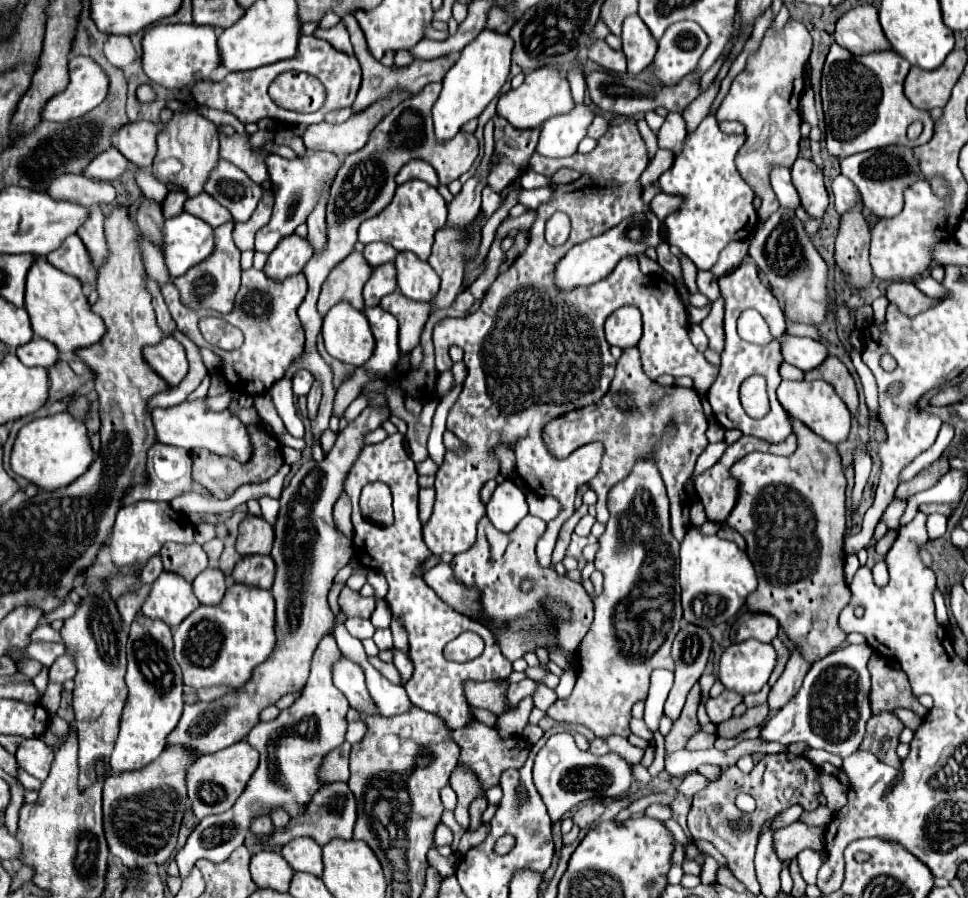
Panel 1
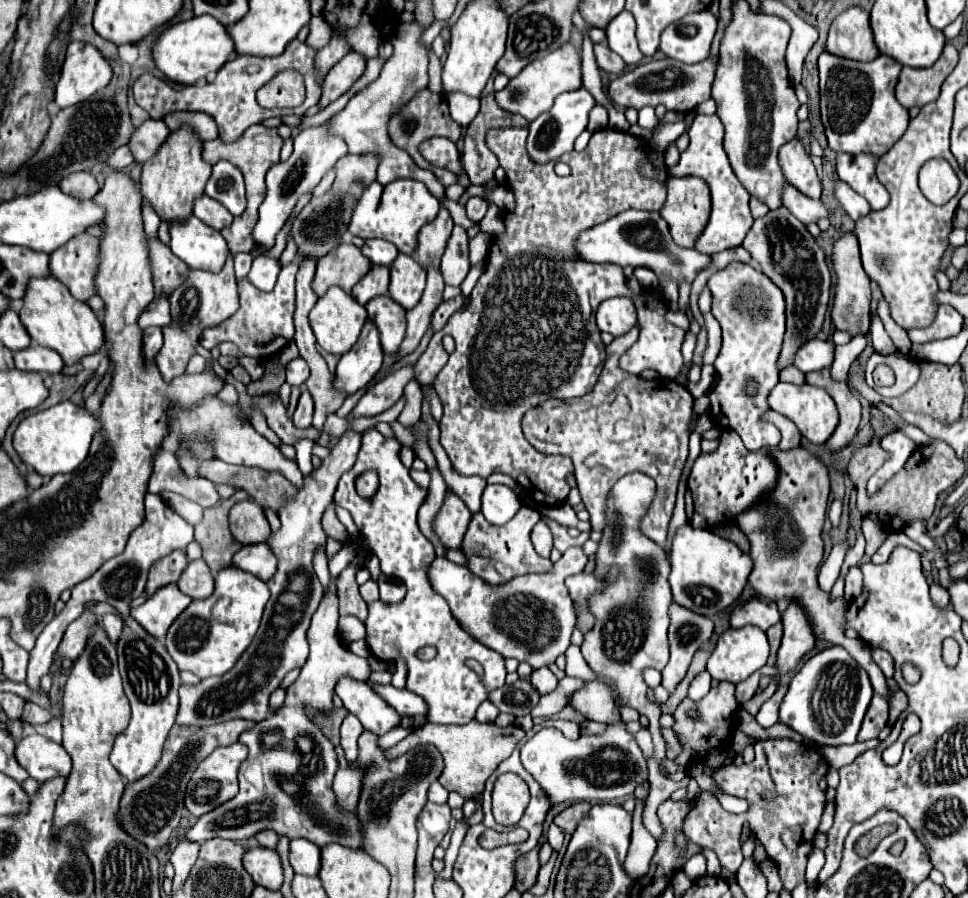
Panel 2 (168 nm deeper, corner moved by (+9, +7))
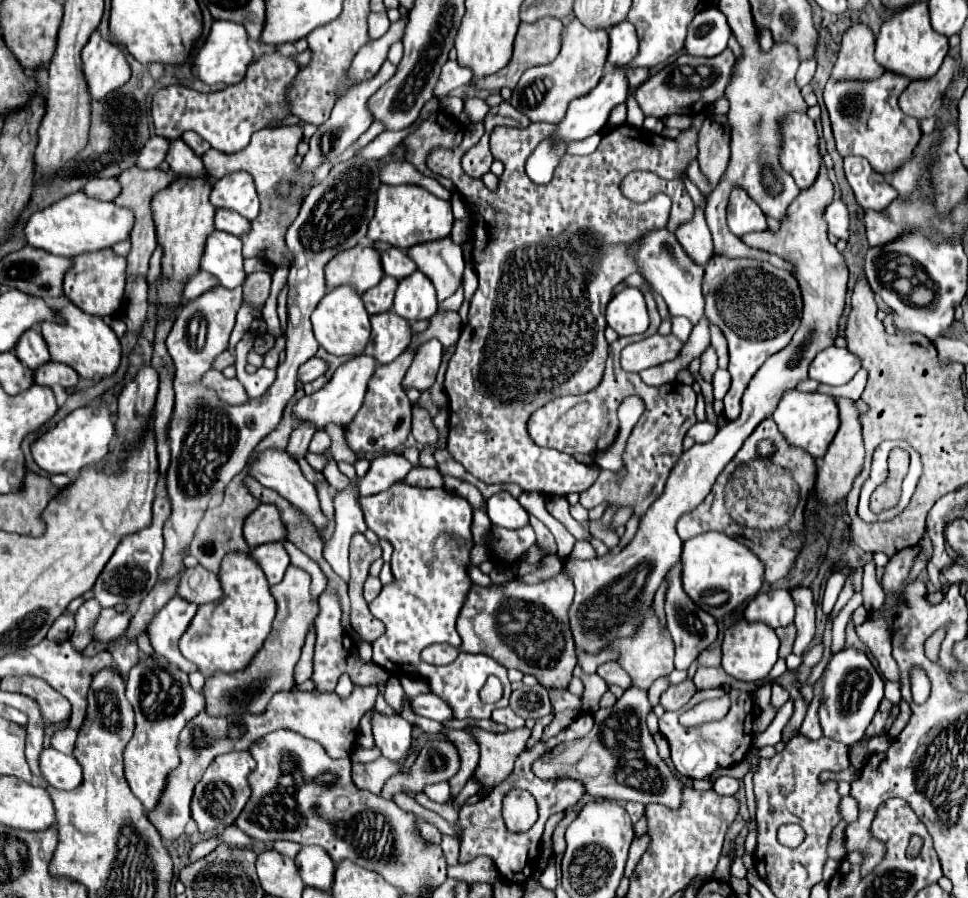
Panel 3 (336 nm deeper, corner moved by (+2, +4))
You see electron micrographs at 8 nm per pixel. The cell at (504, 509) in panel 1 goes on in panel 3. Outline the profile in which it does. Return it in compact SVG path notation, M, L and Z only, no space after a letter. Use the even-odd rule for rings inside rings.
M498 492L486 500L488 516L492 524L502 528L522 528L528 524L528 512L524 506L508 492Z

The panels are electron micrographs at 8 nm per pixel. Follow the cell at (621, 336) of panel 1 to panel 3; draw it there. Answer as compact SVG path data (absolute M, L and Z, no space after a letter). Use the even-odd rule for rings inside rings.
M632 286L618 292L606 308L606 322L618 332L618 336L642 334L650 322L642 292Z

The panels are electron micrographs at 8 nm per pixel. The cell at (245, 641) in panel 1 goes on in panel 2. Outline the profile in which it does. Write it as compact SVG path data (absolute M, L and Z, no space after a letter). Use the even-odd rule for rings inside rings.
M225 567L215 577L215 591L203 601L193 601L167 633L167 651L181 671L191 671L205 679L225 675L249 647L255 637L265 603L269 599L267 585L237 567Z

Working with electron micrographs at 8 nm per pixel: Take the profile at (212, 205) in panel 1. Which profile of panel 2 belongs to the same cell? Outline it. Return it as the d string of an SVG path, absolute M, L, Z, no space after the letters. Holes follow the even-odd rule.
M207 195L199 197L199 201L195 201L193 215L199 217L203 223L207 223L213 229L223 229L233 223L233 215L219 201L215 201Z

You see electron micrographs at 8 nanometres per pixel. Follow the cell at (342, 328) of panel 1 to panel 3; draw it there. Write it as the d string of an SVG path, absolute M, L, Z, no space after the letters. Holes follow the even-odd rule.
M338 286L330 290L316 306L312 314L312 326L318 344L334 356L362 354L366 342L370 342L370 316L362 304L362 298L356 294L352 286Z

